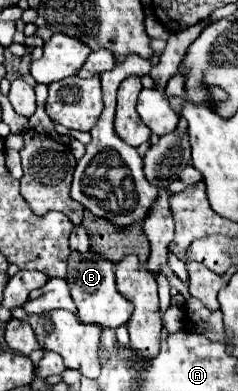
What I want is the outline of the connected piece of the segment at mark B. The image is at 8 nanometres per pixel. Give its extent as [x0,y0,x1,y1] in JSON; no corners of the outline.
[65,251,133,329]

